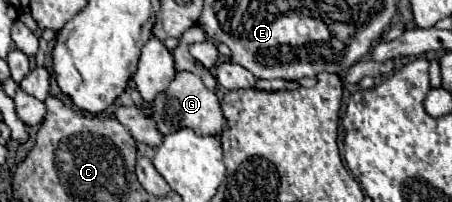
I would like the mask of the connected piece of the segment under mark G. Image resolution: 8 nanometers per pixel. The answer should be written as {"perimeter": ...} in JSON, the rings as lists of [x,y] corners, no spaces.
{"perimeter":[[[187,71],[177,72],[168,89],[154,99],[154,121],[162,135],[170,135],[182,127],[190,127],[198,135],[220,135],[228,129],[228,121],[224,121],[216,93],[208,91],[200,77]]]}

